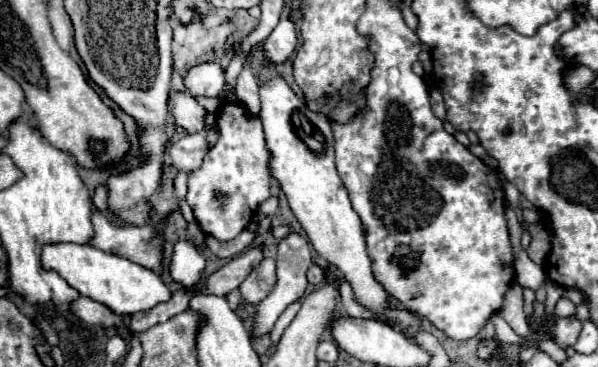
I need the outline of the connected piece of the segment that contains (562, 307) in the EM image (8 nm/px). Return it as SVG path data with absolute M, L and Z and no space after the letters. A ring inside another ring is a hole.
M560 298L558 304L556 304L556 308L554 308L554 314L558 318L572 318L574 312L576 312L576 308L574 308L574 304L568 298Z

